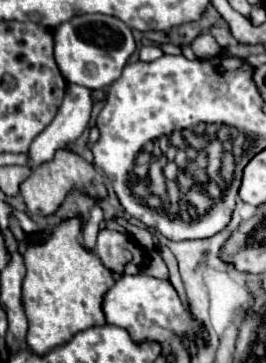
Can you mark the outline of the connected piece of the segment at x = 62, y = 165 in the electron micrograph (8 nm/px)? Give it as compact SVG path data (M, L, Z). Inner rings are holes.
M58 150L54 160L38 166L30 178L26 178L20 186L20 194L28 206L28 210L32 214L44 214L44 216L50 216L58 210L58 206L64 202L66 194L74 192L74 190L80 190L92 198L106 198L108 196L108 190L104 186L104 178L102 174L90 164L90 162L84 162L78 154L70 152L70 150Z

